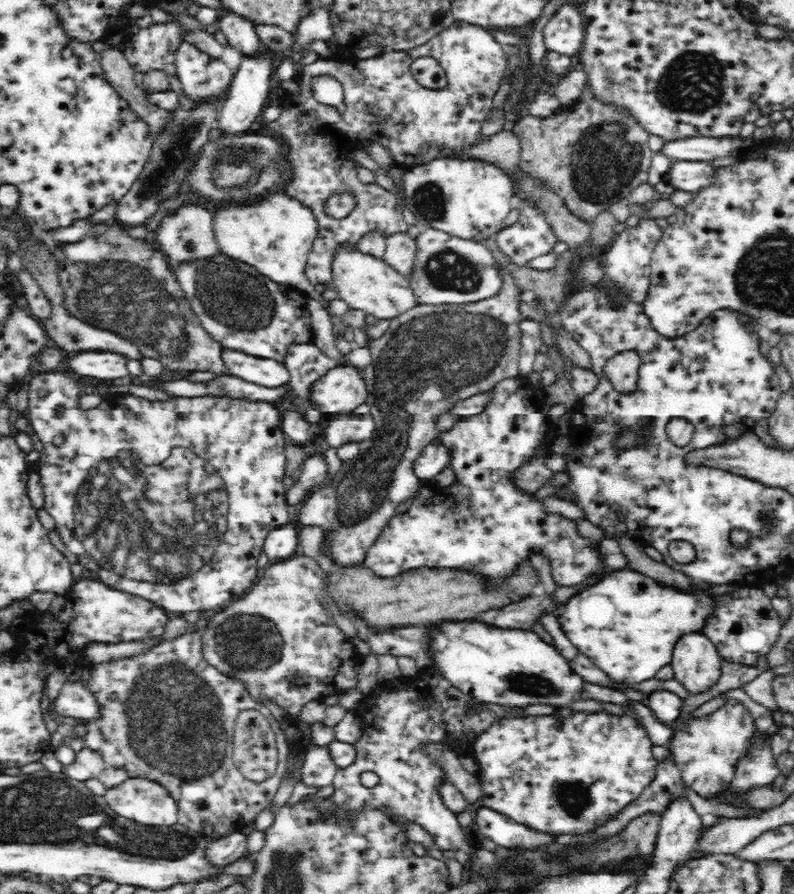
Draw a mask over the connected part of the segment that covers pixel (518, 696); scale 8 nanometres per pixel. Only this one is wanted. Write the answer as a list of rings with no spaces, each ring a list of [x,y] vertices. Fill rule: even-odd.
[[[468,620],[448,622],[434,627],[434,660],[444,675],[462,691],[487,703],[508,706],[555,706],[557,709],[586,700],[586,680],[574,670],[570,661],[556,650],[556,645],[544,642],[526,630],[502,630]]]

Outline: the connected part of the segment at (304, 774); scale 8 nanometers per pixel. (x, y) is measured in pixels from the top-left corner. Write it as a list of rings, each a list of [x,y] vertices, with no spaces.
[[[310,746],[301,768],[302,786],[324,788],[333,783],[337,766],[329,759],[325,746]]]

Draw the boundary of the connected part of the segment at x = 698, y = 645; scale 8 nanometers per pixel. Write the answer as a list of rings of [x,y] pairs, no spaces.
[[[700,629],[680,634],[671,654],[674,677],[694,694],[703,692],[721,676],[717,646]]]

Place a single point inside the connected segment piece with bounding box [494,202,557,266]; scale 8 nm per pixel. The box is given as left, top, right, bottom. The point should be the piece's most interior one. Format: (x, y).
(530, 236)

